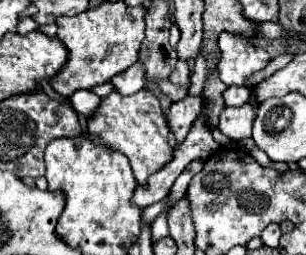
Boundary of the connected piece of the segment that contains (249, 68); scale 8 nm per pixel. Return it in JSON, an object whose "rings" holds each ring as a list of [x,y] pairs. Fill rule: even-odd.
{"rings":[[[222,31],[218,37],[218,47],[218,73],[226,85],[246,85],[246,79],[262,71],[270,61],[270,55],[262,47],[256,47],[246,37],[228,31]]]}

